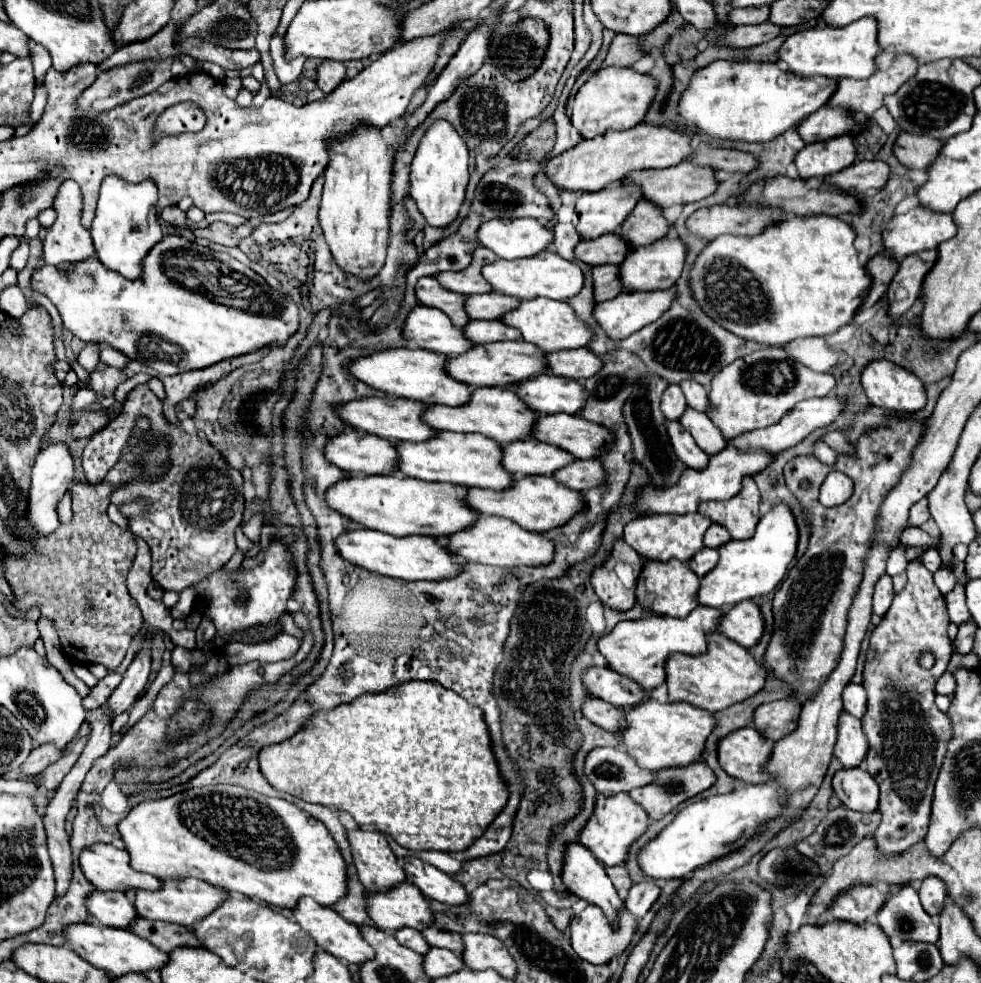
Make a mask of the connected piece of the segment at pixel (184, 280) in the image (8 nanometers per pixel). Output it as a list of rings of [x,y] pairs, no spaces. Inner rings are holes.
[[[170,234],[170,236],[164,236],[162,242],[158,242],[150,252],[148,256],[144,258],[144,276],[138,278],[138,280],[126,280],[124,276],[104,268],[104,264],[100,264],[96,258],[92,260],[86,260],[82,264],[72,264],[72,272],[68,274],[60,274],[56,270],[56,266],[40,266],[34,270],[32,274],[32,284],[30,288],[38,294],[44,294],[60,312],[62,316],[62,322],[64,322],[64,328],[70,330],[74,336],[78,336],[80,340],[84,342],[100,342],[100,344],[110,344],[112,348],[124,352],[130,360],[138,360],[142,364],[148,364],[152,370],[156,370],[160,376],[174,376],[174,374],[182,374],[182,372],[190,372],[194,368],[208,368],[210,364],[218,364],[218,360],[228,360],[228,358],[234,358],[234,356],[242,356],[242,354],[250,354],[250,352],[256,352],[260,348],[274,348],[274,346],[284,346],[286,340],[298,332],[298,324],[300,324],[300,318],[298,318],[298,304],[282,290],[274,290],[268,286],[268,282],[256,274],[252,268],[240,264],[238,260],[234,260],[230,254],[226,252],[214,252],[214,250],[208,250],[204,252],[202,246],[194,246],[192,242],[188,242],[186,238],[178,236],[178,234]]]

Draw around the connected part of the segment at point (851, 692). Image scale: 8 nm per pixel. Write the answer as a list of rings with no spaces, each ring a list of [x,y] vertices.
[[[848,684],[844,688],[844,710],[850,712],[852,716],[860,718],[866,714],[866,690],[860,684]]]

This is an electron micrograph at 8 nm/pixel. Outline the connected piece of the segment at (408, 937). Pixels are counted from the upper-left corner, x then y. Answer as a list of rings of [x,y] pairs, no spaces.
[[[402,928],[402,930],[398,930],[394,936],[396,936],[396,940],[398,940],[402,946],[406,946],[406,948],[418,952],[418,954],[426,954],[426,952],[430,950],[430,944],[428,944],[428,942],[420,936],[420,932],[414,930],[414,928]]]

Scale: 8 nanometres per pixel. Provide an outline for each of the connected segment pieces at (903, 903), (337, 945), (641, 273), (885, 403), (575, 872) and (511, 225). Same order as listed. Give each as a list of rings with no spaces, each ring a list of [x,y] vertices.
[[[902,886],[898,892],[888,894],[888,902],[878,912],[878,924],[888,936],[898,936],[902,940],[916,940],[916,942],[938,942],[938,926],[932,922],[932,918],[924,912],[918,892],[912,886]]]
[[[302,898],[294,910],[294,918],[296,922],[304,928],[304,932],[308,932],[314,942],[328,954],[336,956],[338,960],[346,960],[348,964],[358,964],[362,966],[364,962],[374,960],[374,950],[370,948],[370,944],[362,938],[360,928],[356,924],[346,922],[340,914],[336,914],[332,908],[324,908],[318,902],[310,900],[310,898]]]
[[[680,236],[660,238],[648,246],[634,248],[626,256],[626,260],[620,264],[620,282],[632,290],[664,290],[664,288],[670,288],[676,284],[676,280],[680,278],[680,274],[684,270],[686,254],[688,254],[688,246],[680,240]]]
[[[888,360],[868,364],[862,372],[862,386],[870,404],[886,410],[914,414],[926,406],[924,384]]]
[[[578,842],[566,848],[562,880],[574,896],[600,906],[608,918],[616,918],[618,910],[622,910],[612,880],[606,876],[596,856]]]
[[[496,218],[484,222],[478,240],[498,258],[530,258],[554,242],[554,232],[536,218]]]

